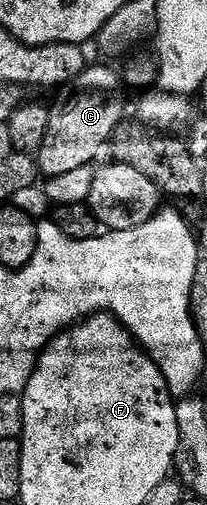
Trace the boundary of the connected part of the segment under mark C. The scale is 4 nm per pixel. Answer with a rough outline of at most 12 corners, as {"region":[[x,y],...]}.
{"region":[[91,64],[58,91],[40,175],[91,166],[125,118],[118,69]]}

